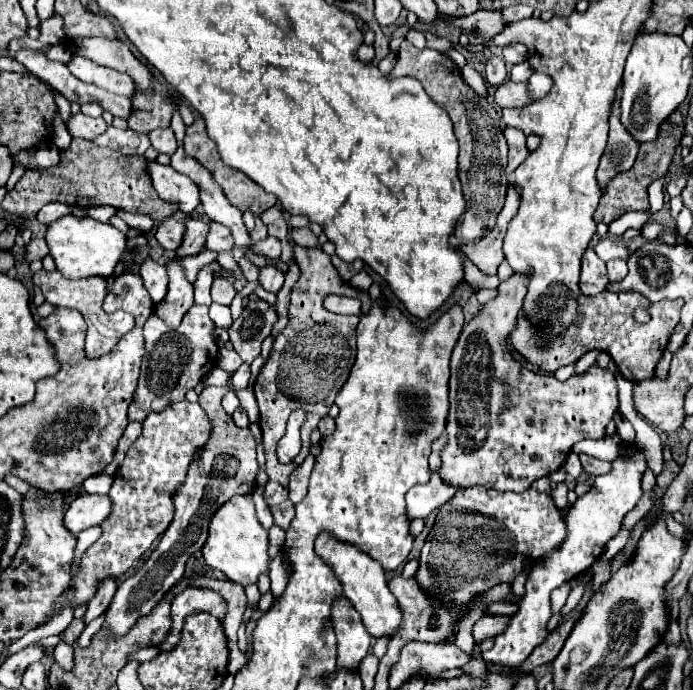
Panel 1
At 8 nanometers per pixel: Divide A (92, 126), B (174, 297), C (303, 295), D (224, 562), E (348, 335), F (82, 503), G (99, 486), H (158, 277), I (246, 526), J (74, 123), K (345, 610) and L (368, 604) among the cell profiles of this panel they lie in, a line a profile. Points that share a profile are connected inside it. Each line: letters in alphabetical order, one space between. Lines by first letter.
A J
B
C E
D I
F
G
H
K
L

